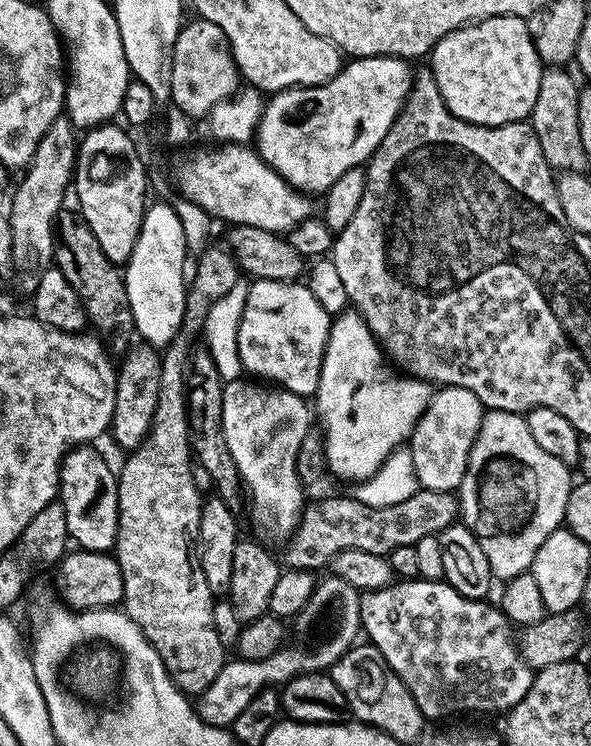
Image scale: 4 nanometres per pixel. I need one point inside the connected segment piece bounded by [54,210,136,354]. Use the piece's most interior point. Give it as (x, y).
(99, 284)

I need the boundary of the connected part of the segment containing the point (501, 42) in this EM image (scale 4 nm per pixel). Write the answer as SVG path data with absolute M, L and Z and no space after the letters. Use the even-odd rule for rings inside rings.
M488 16L485 20L455 28L432 48L430 67L444 104L455 116L471 124L502 126L527 121L534 110L534 102L538 102L542 61L536 53L528 21L522 16Z

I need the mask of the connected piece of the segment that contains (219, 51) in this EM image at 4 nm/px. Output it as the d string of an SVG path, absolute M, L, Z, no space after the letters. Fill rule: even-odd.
M192 18L185 23L174 43L173 73L171 75L171 103L189 118L207 117L216 104L223 104L242 84L240 69L228 46L228 39L218 26L209 20Z

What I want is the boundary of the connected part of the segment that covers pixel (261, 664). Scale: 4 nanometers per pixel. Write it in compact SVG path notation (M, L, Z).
M331 574L325 576L325 580L321 579L317 583L308 605L291 621L291 642L285 643L284 647L270 654L270 658L265 660L229 659L218 678L210 682L207 690L199 693L194 707L207 724L215 728L228 728L234 718L238 718L238 714L242 714L242 710L250 706L250 698L257 696L264 688L293 680L302 674L331 669L332 665L338 662L338 658L342 658L342 654L346 654L349 648L357 643L362 632L361 593L342 578Z

